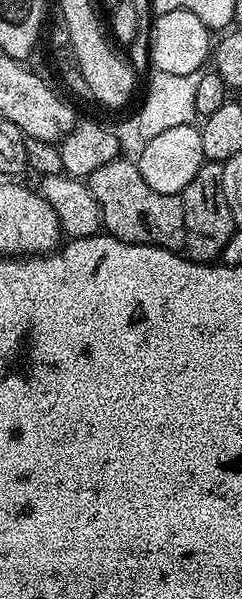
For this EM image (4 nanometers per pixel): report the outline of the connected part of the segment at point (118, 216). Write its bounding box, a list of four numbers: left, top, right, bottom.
[85,157,186,252]

